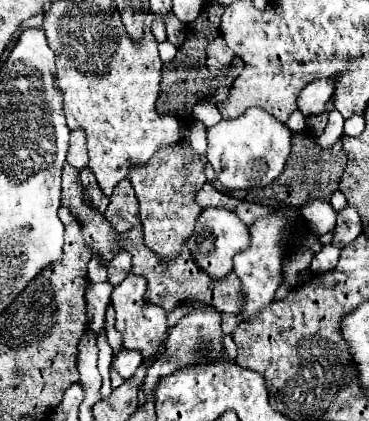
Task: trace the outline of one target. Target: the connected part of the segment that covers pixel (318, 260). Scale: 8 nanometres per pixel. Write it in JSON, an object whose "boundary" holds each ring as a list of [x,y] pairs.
{"boundary":[[[328,244],[324,246],[314,258],[312,258],[312,264],[310,264],[310,270],[314,274],[322,274],[322,272],[328,272],[330,268],[334,268],[338,264],[338,256],[340,256],[340,248]]]}

